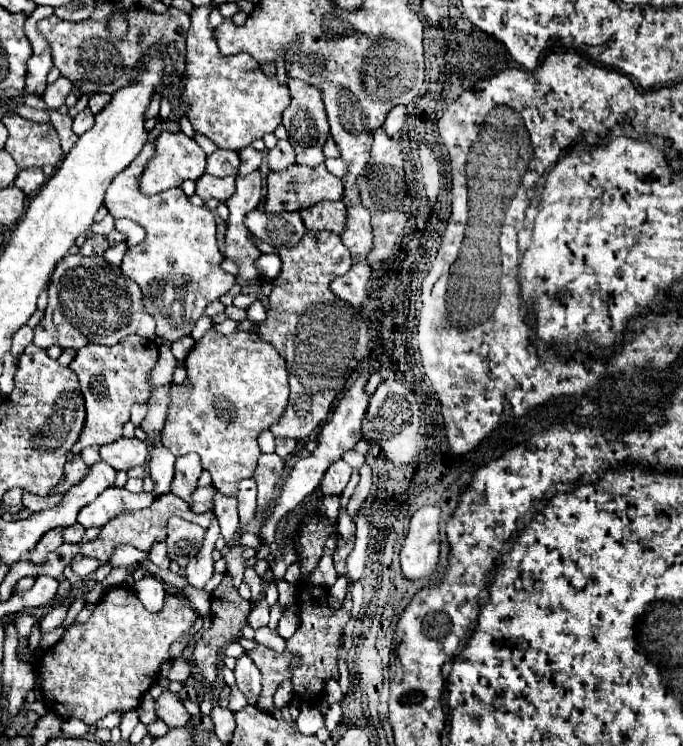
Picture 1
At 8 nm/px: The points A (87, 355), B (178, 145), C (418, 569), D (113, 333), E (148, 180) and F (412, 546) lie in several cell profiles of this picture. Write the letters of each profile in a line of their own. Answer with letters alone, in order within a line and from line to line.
A
B E
C F
D

